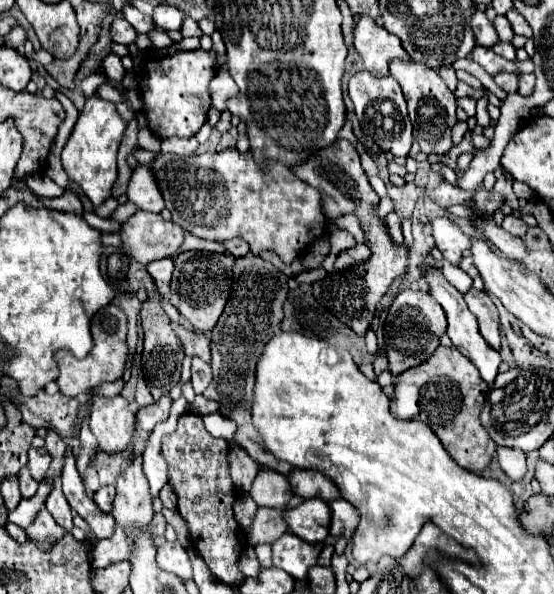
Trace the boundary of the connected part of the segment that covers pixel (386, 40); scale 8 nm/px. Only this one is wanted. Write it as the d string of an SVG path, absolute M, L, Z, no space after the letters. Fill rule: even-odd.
M359 17L355 23L355 49L363 57L365 69L375 77L389 75L389 63L393 59L409 61L399 37L387 33L369 17Z

